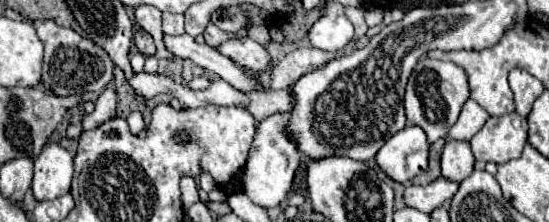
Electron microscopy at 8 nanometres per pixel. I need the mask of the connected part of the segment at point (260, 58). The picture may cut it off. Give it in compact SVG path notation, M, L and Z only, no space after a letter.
M235 38L235 40L227 40L217 48L223 56L231 58L235 64L239 64L241 68L245 68L251 74L259 74L265 72L267 68L271 68L271 56L267 52L265 46L257 44L251 38Z

